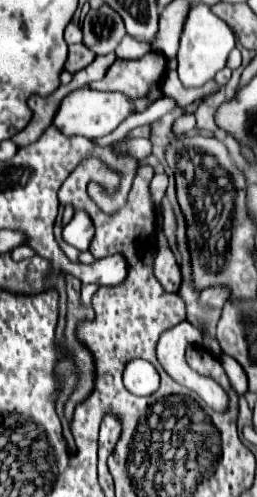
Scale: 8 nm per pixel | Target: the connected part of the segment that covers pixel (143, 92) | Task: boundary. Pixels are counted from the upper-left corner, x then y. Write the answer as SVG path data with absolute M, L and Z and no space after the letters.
M153 50L137 60L117 58L107 70L105 78L99 82L93 82L91 88L123 92L135 100L135 98L147 96L153 84L159 84L165 68L167 68L167 58Z

